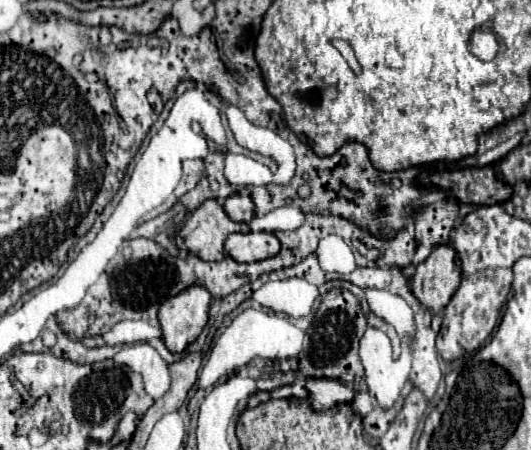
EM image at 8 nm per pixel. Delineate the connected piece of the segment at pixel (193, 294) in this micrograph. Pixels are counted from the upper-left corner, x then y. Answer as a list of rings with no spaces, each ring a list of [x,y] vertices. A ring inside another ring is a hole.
[[[193,285],[167,299],[159,309],[163,341],[171,353],[183,353],[207,325],[211,295],[207,289]]]

